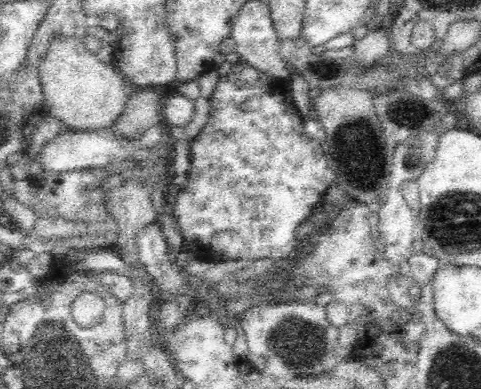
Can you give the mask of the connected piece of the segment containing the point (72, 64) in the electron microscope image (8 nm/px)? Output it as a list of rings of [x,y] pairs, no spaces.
[[[59,35],[51,40],[39,65],[39,81],[44,93],[43,105],[64,129],[89,131],[111,128],[121,115],[130,94],[137,90],[113,65],[105,65],[87,49],[85,38]]]

